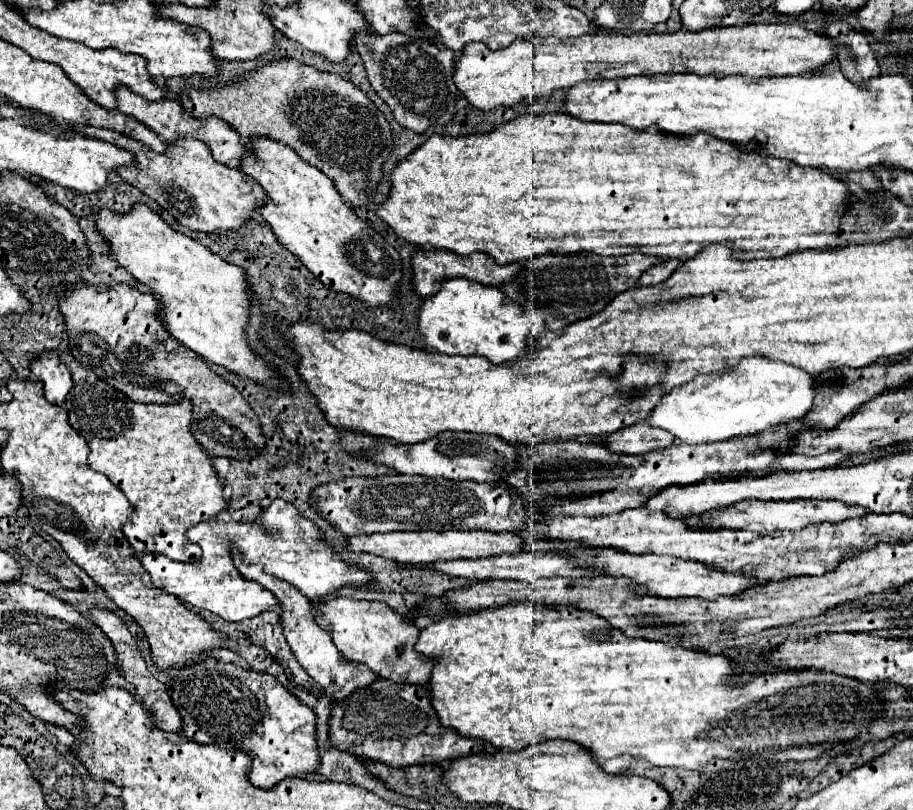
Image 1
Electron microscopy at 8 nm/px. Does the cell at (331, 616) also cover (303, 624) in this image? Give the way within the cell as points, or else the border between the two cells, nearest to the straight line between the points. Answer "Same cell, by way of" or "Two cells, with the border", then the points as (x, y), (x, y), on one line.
Two cells, with the border (311, 601), (314, 619), (322, 629), (329, 632), (335, 646), (343, 653), (343, 656), (353, 662), (361, 663), (364, 667), (368, 667), (378, 677)

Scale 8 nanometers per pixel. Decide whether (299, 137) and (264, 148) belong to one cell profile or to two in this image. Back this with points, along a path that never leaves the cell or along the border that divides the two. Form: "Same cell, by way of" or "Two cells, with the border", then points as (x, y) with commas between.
Two cells, with the border (246, 141), (249, 139), (249, 136), (257, 135), (290, 146), (307, 164), (318, 168), (325, 176), (328, 176), (335, 183), (337, 192), (346, 202)

